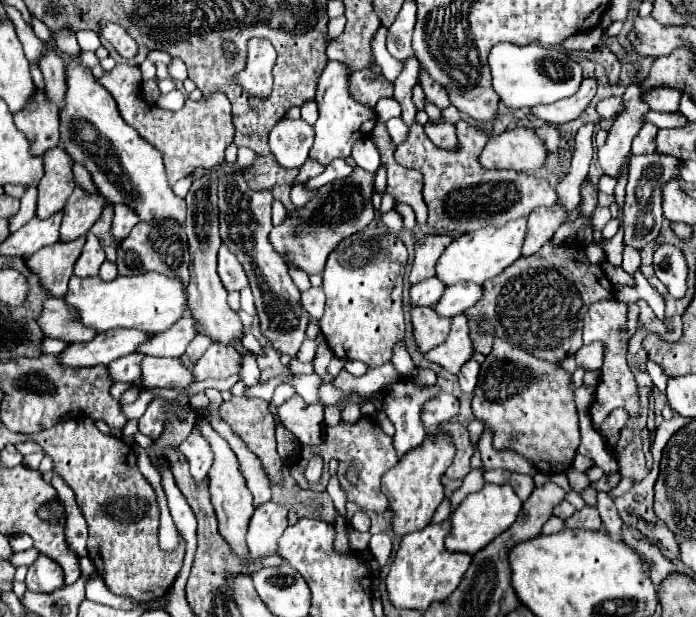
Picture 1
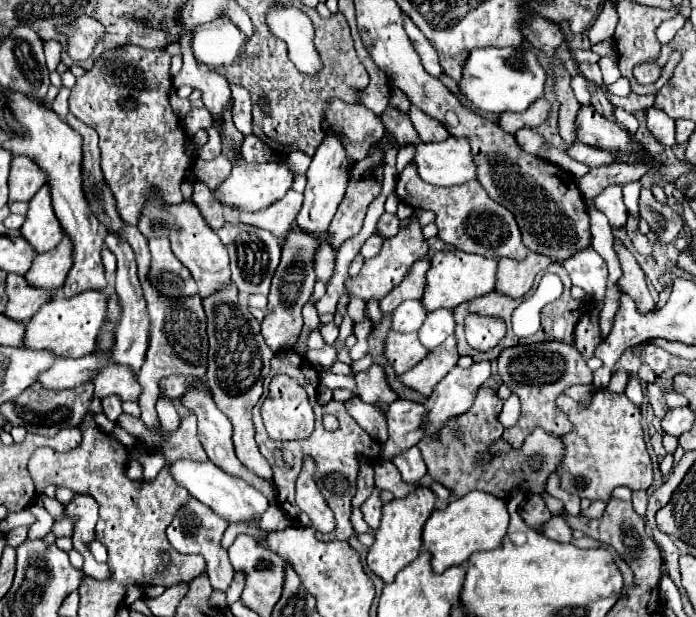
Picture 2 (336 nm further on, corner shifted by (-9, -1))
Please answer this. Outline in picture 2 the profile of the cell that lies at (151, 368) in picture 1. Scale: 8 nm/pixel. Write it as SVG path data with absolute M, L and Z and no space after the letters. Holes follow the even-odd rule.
M114 363L102 367L102 371L94 377L94 387L94 395L98 399L116 395L120 401L132 401L140 397L140 385L132 379L132 371Z

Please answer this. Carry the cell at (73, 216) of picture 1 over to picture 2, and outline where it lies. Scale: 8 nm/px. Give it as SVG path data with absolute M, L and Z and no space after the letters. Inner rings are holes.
M62 239L58 247L48 251L48 255L38 255L32 261L32 267L24 279L30 287L56 291L64 285L68 267L72 267L72 243L68 243L68 239Z

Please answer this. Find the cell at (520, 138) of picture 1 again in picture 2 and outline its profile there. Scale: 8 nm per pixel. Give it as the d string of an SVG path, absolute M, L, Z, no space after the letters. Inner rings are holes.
M448 137L442 143L418 143L412 163L418 175L432 185L462 185L476 179L472 153L464 139Z

